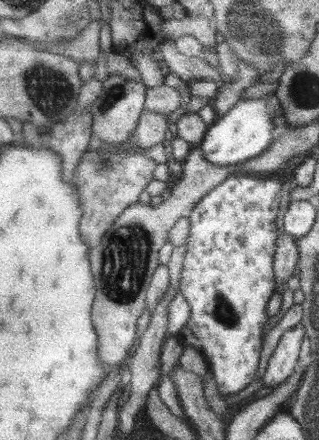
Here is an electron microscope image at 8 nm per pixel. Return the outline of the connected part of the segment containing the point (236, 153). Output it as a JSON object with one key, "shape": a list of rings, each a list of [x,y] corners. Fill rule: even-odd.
{"shape":[[[269,93],[265,96],[269,97],[269,104],[271,109],[267,107],[267,101],[260,99],[239,99],[225,114],[215,119],[213,124],[208,125],[205,134],[198,144],[198,148],[202,152],[202,157],[215,166],[235,166],[240,165],[242,162],[247,161],[249,158],[256,157],[266,150],[270,144],[270,130],[273,128],[271,118],[273,112],[280,110],[279,103],[274,97],[274,93]]]}

